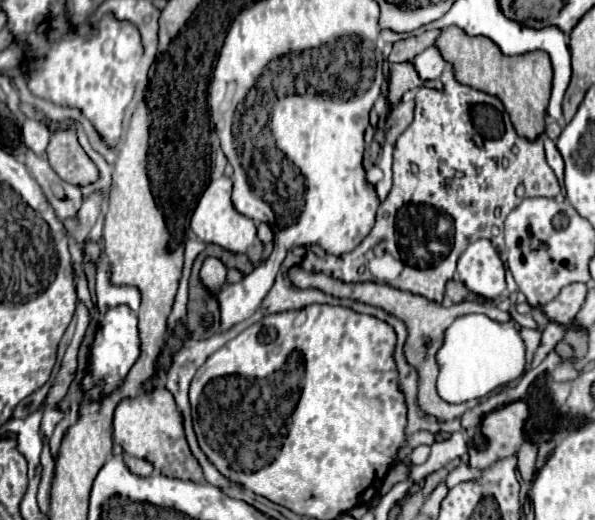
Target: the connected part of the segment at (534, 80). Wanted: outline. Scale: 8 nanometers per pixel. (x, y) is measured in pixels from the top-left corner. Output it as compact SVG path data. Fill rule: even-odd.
M449 26L441 30L437 38L437 48L443 58L453 64L455 78L461 84L483 90L501 98L503 88L503 104L511 116L511 122L519 136L527 140L537 140L545 132L545 110L547 100L551 96L551 60L547 52L527 52L521 56L503 56L499 46L485 36L467 36L461 28Z

